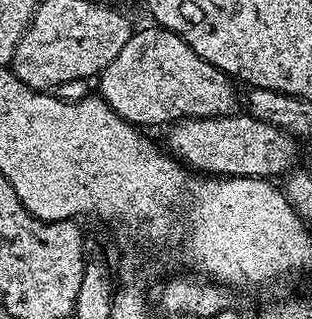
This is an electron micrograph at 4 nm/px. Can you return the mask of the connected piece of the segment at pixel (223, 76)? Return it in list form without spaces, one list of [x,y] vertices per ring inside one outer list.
[[[149,27],[131,32],[128,43],[120,50],[120,55],[108,63],[106,70],[97,78],[97,92],[103,101],[107,101],[123,119],[132,125],[147,127],[146,125],[169,126],[175,121],[181,121],[188,117],[228,117],[239,108],[240,93],[234,90],[235,82],[224,71],[212,67],[180,35],[161,27]]]

